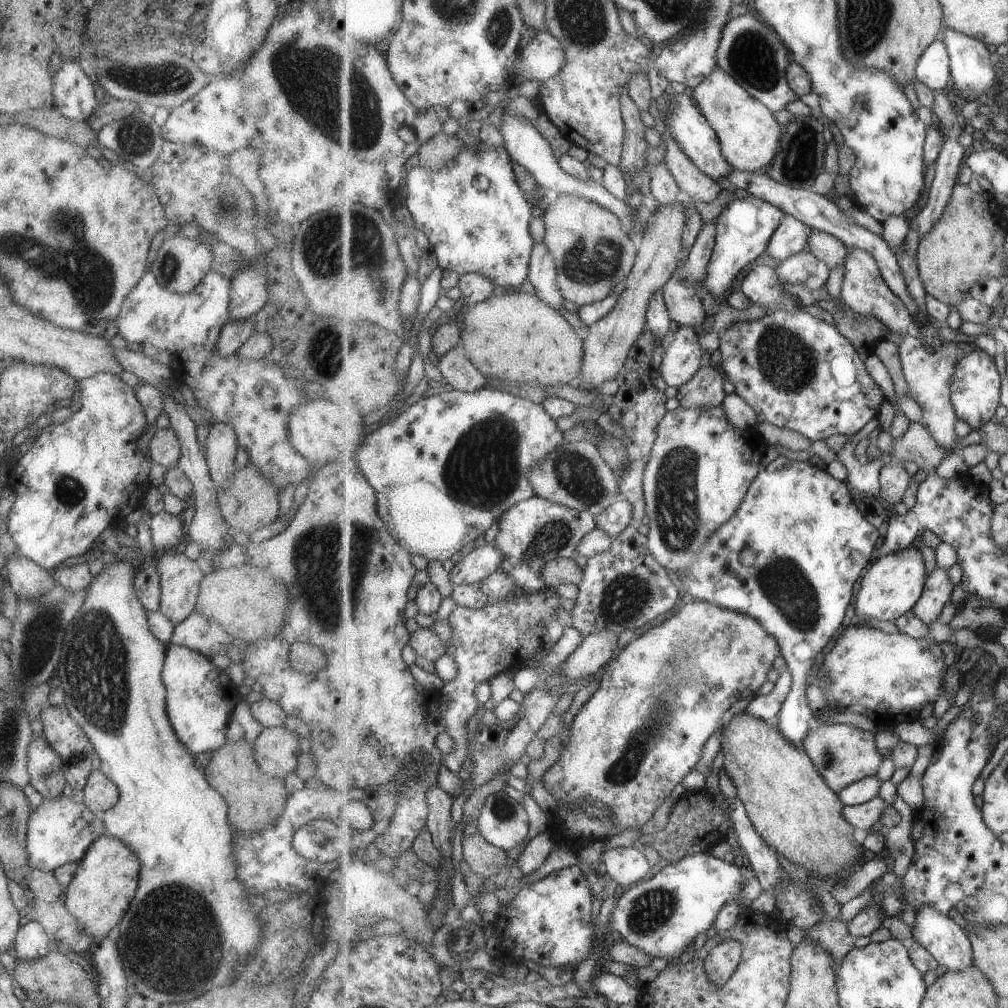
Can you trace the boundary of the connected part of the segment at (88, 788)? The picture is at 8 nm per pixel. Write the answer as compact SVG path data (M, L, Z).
M101 770L90 775L83 790L83 803L95 815L103 814L119 801L118 787Z

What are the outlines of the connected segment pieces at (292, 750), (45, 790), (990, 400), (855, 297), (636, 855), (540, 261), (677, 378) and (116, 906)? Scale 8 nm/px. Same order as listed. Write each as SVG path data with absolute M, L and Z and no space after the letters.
M263 727L253 742L254 758L268 776L284 779L295 772L299 757L299 738L284 727Z
M43 736L32 740L27 757L31 785L45 800L62 796L64 788L68 786L65 774L61 772L63 762Z
M977 348L976 351L962 359L953 379L953 401L959 418L965 420L973 429L980 429L997 417L997 410L1002 402L1002 374L998 370L995 356Z
M849 247L849 258L845 264L846 275L842 287L842 298L848 306L863 315L881 318L889 327L892 335L910 334L911 326L916 322L916 316L908 305L897 295L888 284L878 259L868 250Z
M637 847L605 848L602 853L604 877L614 878L622 886L633 886L652 874L649 855Z
M545 240L537 243L534 249L529 280L534 284L538 296L549 305L558 310L564 308L566 298L559 283L557 260Z
M681 325L674 342L666 353L662 374L669 386L681 387L690 382L705 365L706 351L700 344L700 336L695 326Z
M111 835L97 838L79 861L74 878L67 886L65 907L82 930L98 944L122 920L139 883L138 857Z

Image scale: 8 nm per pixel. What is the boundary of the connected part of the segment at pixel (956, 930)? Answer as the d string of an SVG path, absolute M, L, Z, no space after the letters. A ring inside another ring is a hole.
M922 905L916 912L916 924L912 929L916 941L950 971L963 971L975 964L975 946L970 932L962 928L953 917L942 912L936 905Z

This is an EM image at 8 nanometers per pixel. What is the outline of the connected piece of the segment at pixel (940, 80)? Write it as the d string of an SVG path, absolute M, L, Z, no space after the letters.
M940 37L922 55L917 66L918 80L937 92L947 91L953 83L953 68L947 42Z

